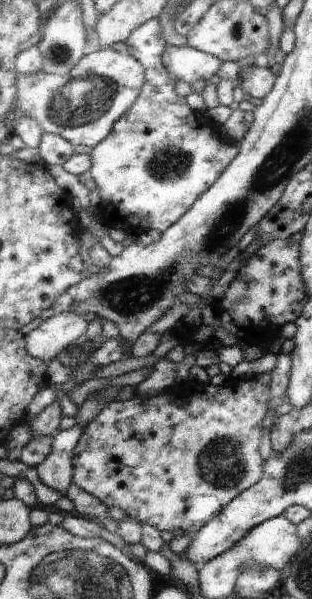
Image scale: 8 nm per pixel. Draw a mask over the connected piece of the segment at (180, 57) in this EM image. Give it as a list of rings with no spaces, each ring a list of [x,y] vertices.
[[[168,45],[162,57],[164,66],[178,80],[188,84],[195,83],[199,79],[209,82],[216,79],[223,60],[210,53],[195,49],[189,45]]]

